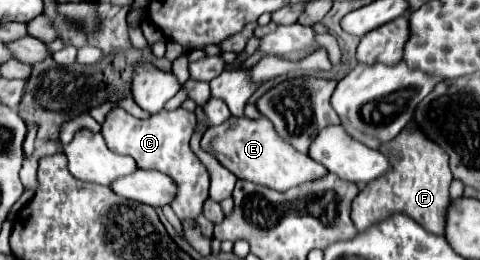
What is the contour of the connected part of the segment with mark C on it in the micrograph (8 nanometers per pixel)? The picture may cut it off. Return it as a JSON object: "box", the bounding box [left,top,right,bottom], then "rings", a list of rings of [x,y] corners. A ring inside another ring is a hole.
{"box":[102,108,210,220],"rings":[[[112,108],[102,124],[102,136],[108,148],[116,154],[128,154],[136,160],[138,168],[144,170],[158,170],[176,180],[176,198],[170,202],[176,216],[184,220],[196,220],[202,214],[202,206],[208,198],[208,184],[210,176],[198,156],[190,150],[190,136],[196,128],[196,114],[184,108],[176,108],[172,112],[162,110],[146,120],[134,118],[122,108]]]}

